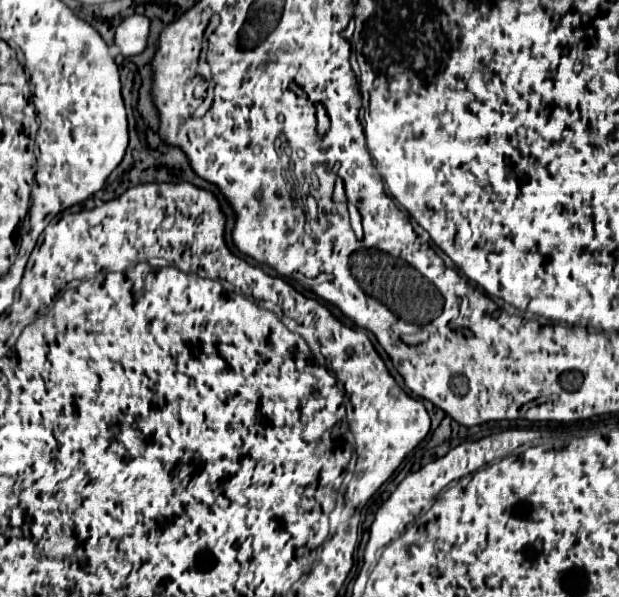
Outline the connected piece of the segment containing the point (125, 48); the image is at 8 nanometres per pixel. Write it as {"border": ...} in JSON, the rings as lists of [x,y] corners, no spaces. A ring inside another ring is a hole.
{"border":[[[130,16],[116,28],[116,46],[124,56],[142,54],[148,46],[150,34],[150,18],[146,16]]]}

